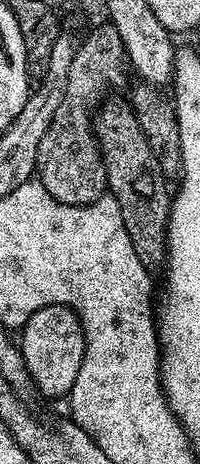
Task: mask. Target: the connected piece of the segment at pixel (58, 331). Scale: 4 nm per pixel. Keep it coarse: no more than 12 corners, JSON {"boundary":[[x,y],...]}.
{"boundary":[[67,306],[30,314],[20,349],[33,389],[65,399],[86,351]]}

